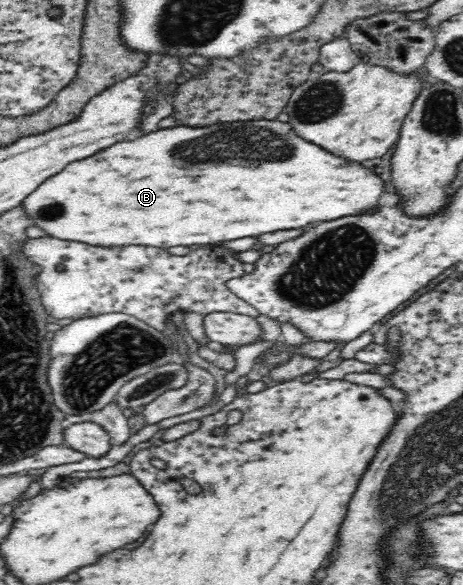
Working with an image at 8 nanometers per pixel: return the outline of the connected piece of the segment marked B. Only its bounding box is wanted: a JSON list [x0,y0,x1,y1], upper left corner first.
[22,119,385,247]

